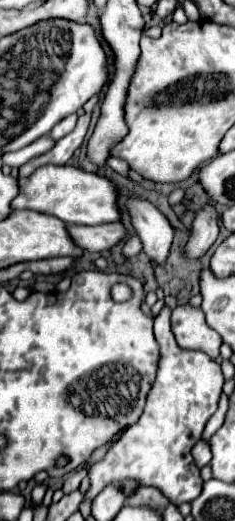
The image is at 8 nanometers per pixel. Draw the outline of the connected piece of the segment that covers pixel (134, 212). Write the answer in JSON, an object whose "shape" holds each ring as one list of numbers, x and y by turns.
{"shape":[[131,199,127,203,127,209,131,223,137,229,139,239,143,241,143,251,151,261,165,265,173,243,173,229,165,215,155,205,143,199]]}

